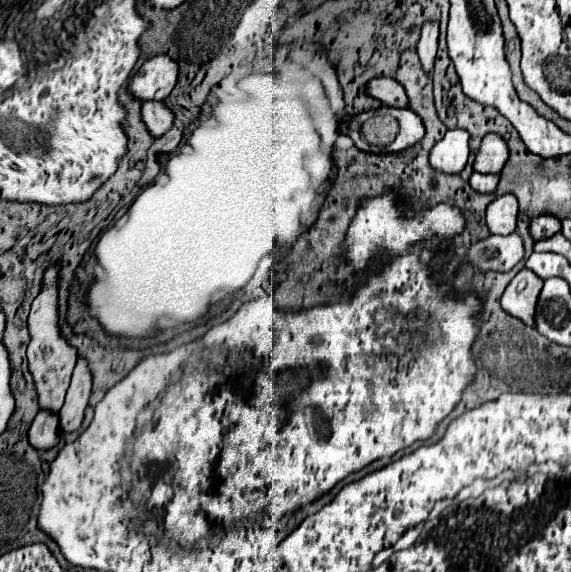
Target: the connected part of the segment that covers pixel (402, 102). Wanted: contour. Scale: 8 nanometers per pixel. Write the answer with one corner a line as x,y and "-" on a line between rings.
374,78
370,82
368,88
370,96
378,98
380,102
394,106
394,108
408,108
408,96
406,90
402,88
402,84
398,84
398,80
394,78

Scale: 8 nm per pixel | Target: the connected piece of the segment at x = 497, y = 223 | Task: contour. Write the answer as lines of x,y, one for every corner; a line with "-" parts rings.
504,194
488,204
486,226
490,234
510,234
516,228
516,216
518,216
516,198
510,194

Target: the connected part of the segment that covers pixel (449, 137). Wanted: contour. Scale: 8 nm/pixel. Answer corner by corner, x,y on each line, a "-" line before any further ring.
448,130
430,150
430,166
444,174
458,174
466,166
470,154
468,138
466,130

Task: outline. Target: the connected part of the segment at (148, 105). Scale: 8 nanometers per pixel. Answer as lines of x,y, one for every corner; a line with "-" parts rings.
148,100
142,104
142,118
152,136
162,136
174,126
174,112
162,100

